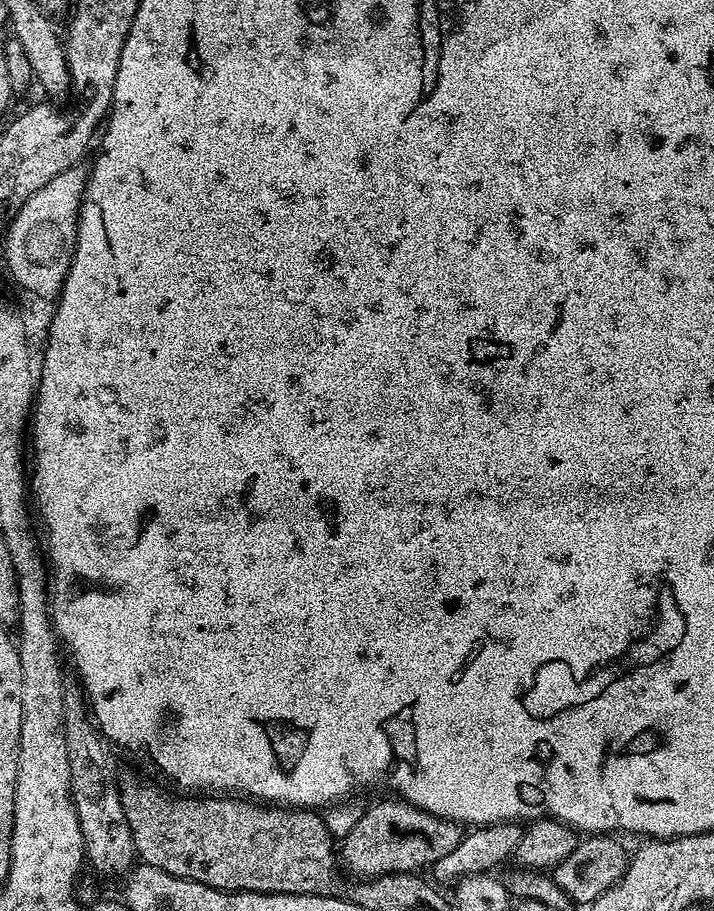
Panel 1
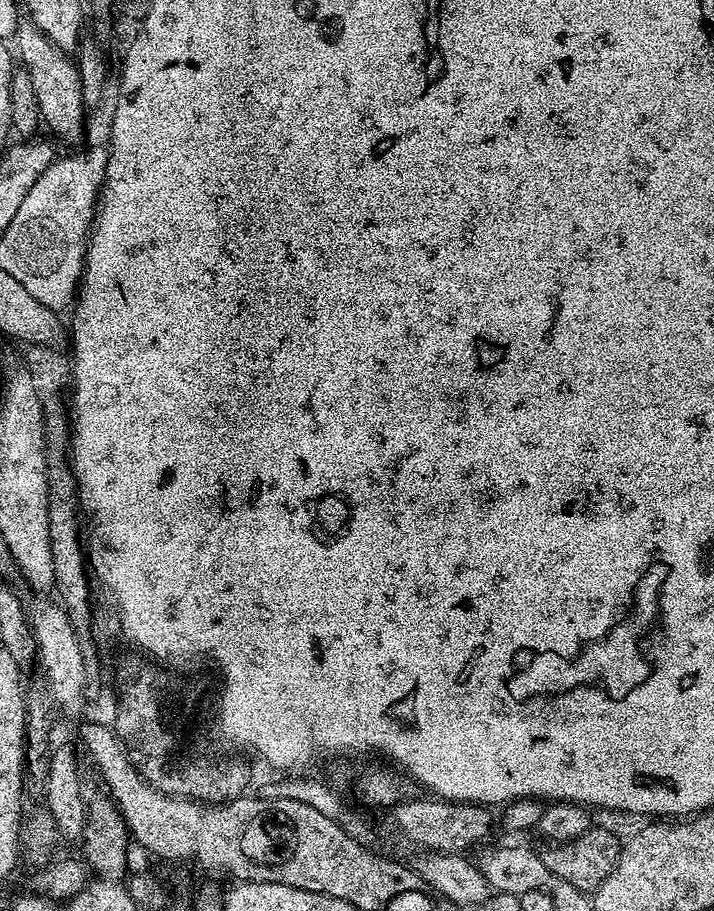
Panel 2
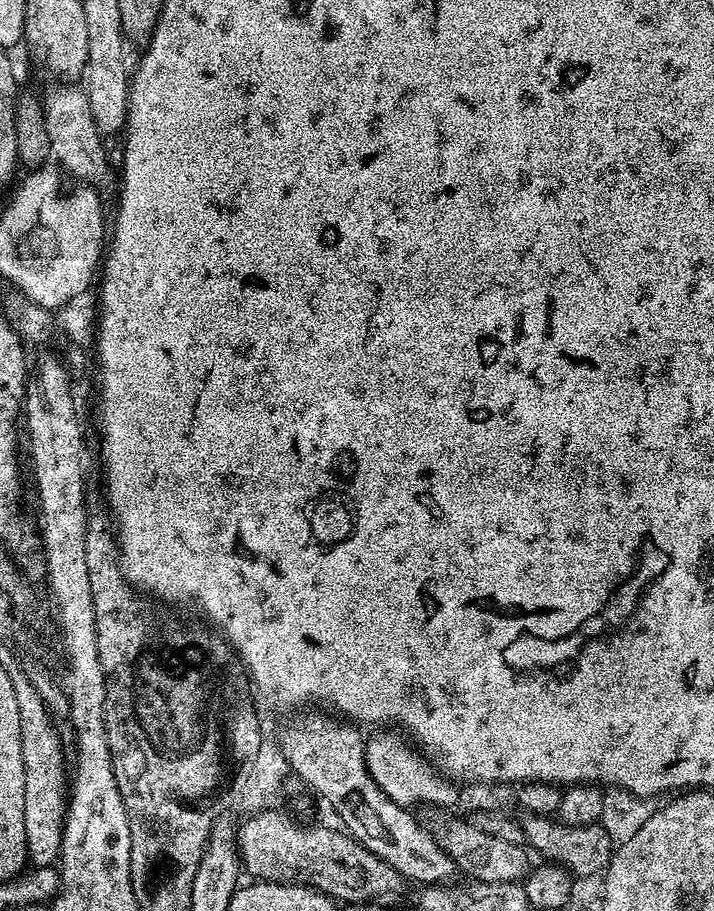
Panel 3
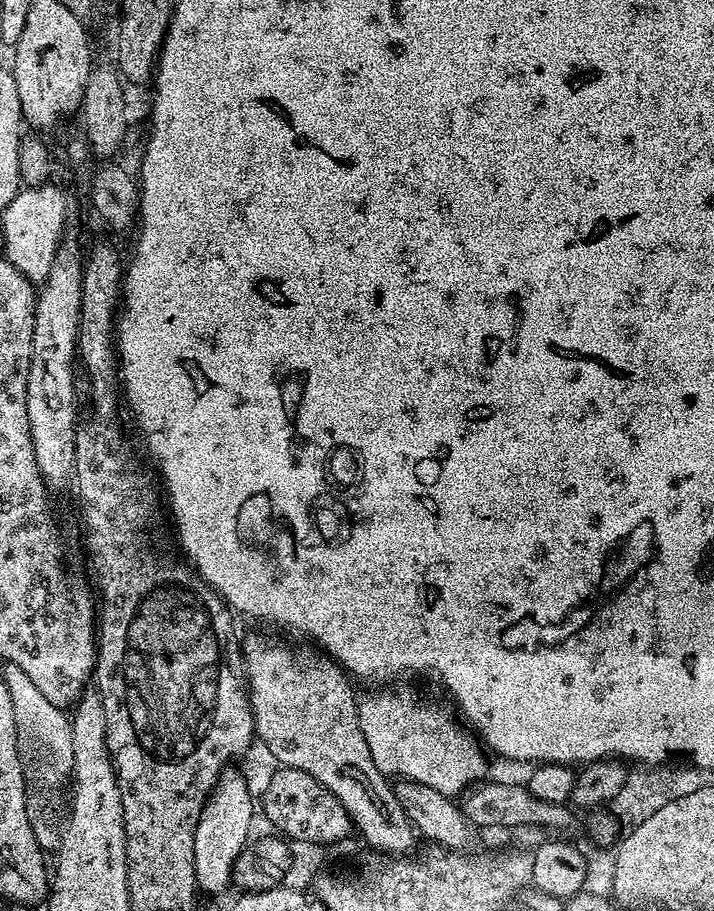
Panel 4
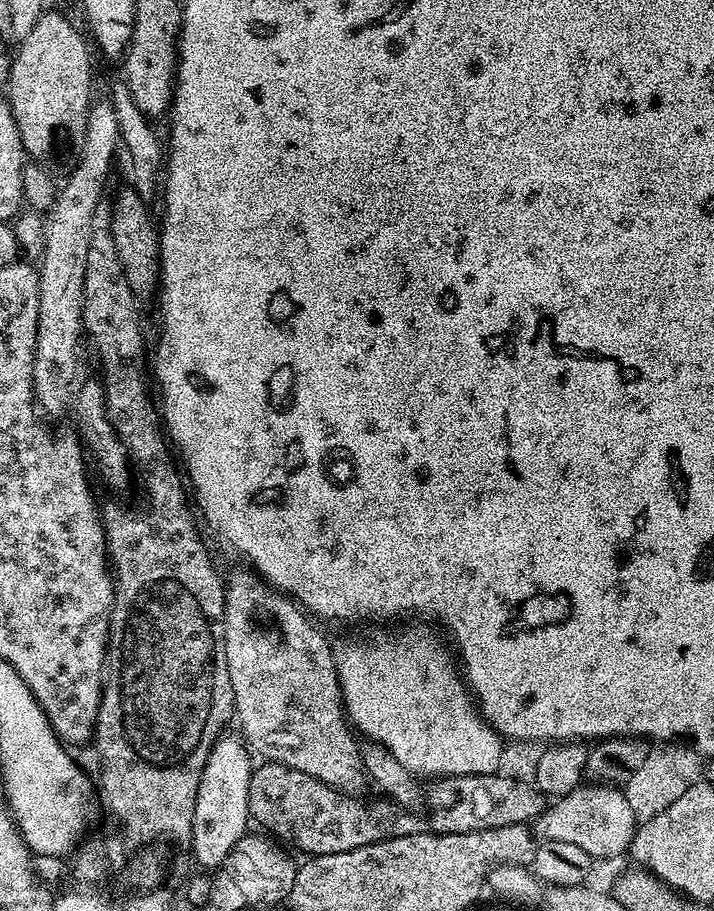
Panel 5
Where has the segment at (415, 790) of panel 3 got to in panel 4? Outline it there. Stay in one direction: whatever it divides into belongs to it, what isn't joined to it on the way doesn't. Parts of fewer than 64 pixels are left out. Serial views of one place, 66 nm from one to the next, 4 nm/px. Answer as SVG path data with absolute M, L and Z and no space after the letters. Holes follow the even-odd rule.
M412 696L363 697L358 707L366 746L370 746L374 766L383 776L422 783L451 798L487 777L489 757L481 741L457 719L451 707L427 704Z

